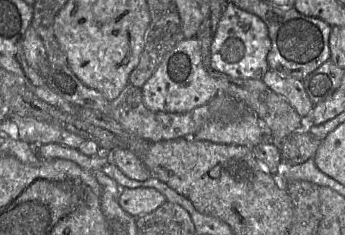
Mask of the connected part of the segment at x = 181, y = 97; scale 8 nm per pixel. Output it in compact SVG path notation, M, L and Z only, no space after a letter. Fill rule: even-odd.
M184 38L165 55L152 76L142 87L145 106L153 112L187 113L208 104L220 92L218 80L202 60L197 38Z

